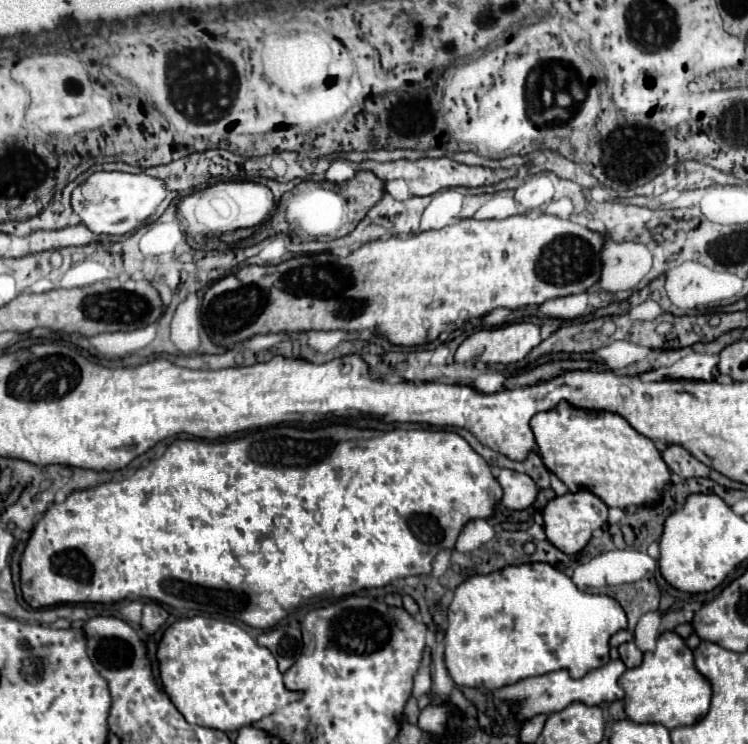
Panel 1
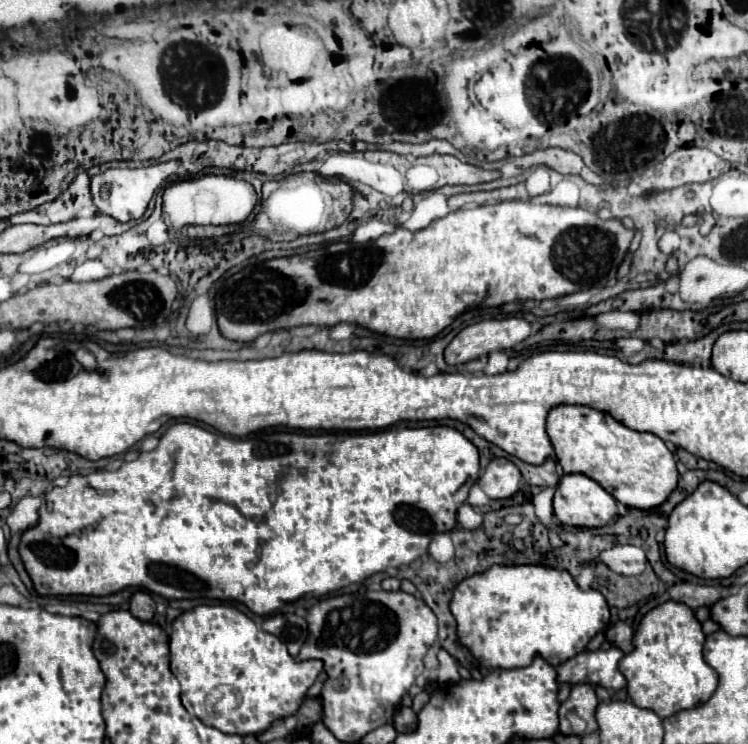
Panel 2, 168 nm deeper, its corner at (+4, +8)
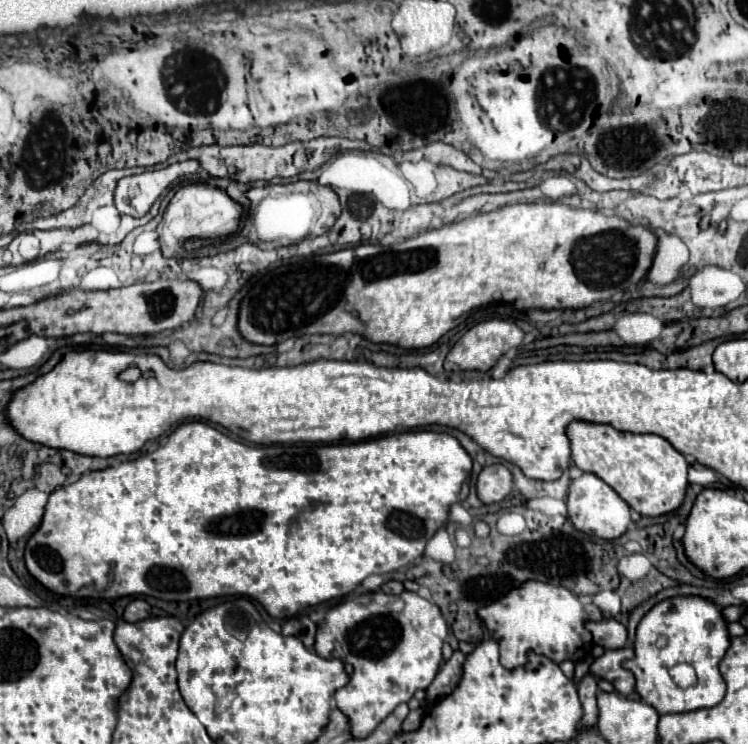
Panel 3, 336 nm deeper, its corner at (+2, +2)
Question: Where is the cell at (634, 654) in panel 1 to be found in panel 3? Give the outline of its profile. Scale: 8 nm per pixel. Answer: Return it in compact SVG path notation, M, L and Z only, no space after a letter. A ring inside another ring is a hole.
M613 618L601 622L589 622L587 628L591 630L595 644L603 646L605 650L617 650L627 644L627 628Z

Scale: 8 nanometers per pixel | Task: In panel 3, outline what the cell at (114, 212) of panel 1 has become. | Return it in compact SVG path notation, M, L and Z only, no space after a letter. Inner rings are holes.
M187 160L177 162L161 170L151 170L143 174L135 174L129 178L121 178L115 188L115 208L119 214L127 214L133 218L141 218L149 212L153 202L165 192L165 188L185 176L191 176L199 170L199 162Z

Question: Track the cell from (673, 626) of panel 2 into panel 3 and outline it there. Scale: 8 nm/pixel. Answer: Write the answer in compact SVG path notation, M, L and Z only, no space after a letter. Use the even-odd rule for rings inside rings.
M675 596L659 602L641 618L633 644L635 658L625 662L625 666L629 666L637 680L637 692L641 700L653 706L661 716L711 708L725 696L725 680L719 674L717 664L729 648L729 642L727 624L717 604L699 596ZM661 634L665 634L669 640L665 648L655 646L655 640ZM679 662L687 662L697 670L697 684L687 690L679 688L669 676L669 668Z

